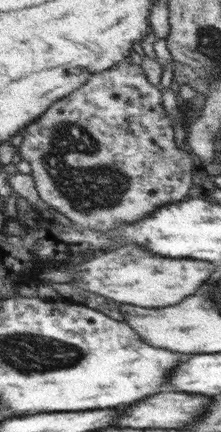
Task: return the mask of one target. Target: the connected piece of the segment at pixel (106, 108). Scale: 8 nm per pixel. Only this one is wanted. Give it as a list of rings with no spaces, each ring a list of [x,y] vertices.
[[[119,62],[108,70],[92,73],[88,80],[81,84],[75,91],[62,97],[53,103],[47,111],[44,111],[29,126],[25,126],[17,140],[18,156],[16,159],[23,158],[31,166],[31,177],[33,177],[36,191],[40,199],[51,206],[55,211],[62,213],[77,226],[83,226],[92,230],[107,231],[123,224],[133,223],[143,216],[150,214],[159,207],[171,205],[173,201],[181,201],[185,195],[189,195],[189,187],[193,183],[193,157],[191,149],[187,145],[182,148],[177,146],[177,131],[173,130],[172,121],[163,108],[163,98],[161,88],[154,86],[146,76],[141,65]]]

